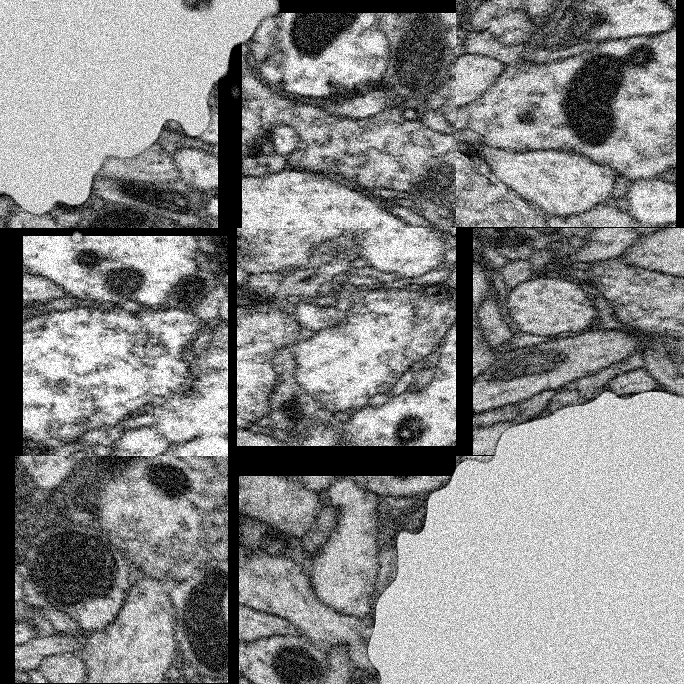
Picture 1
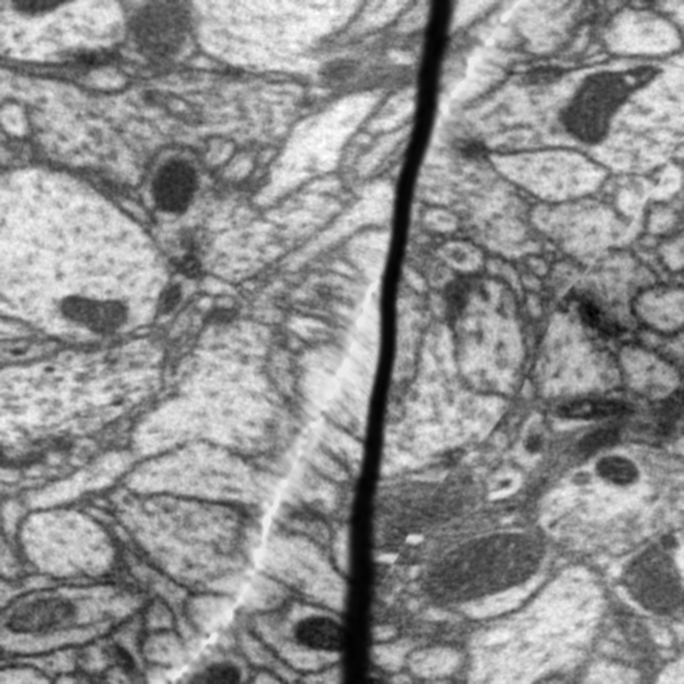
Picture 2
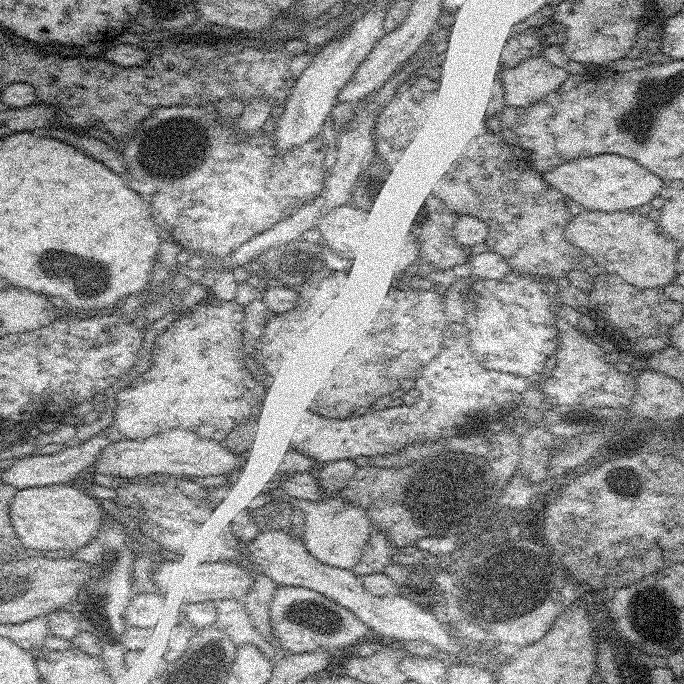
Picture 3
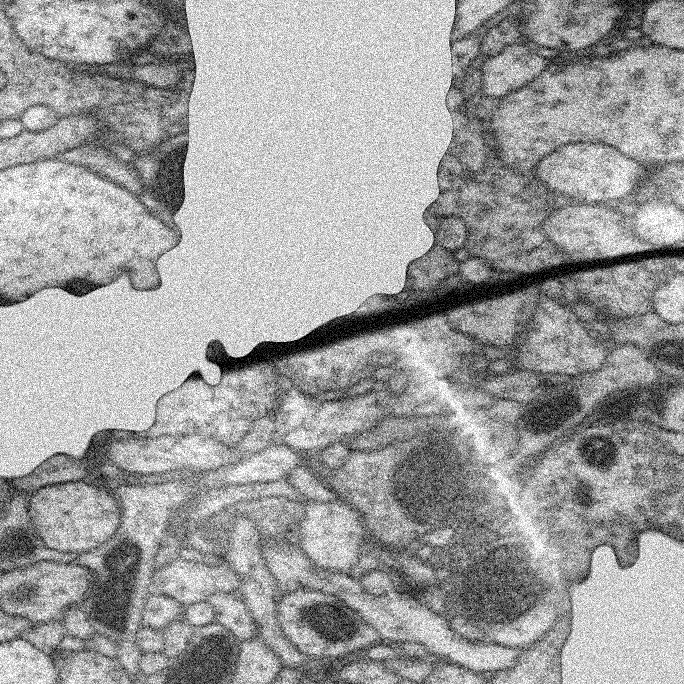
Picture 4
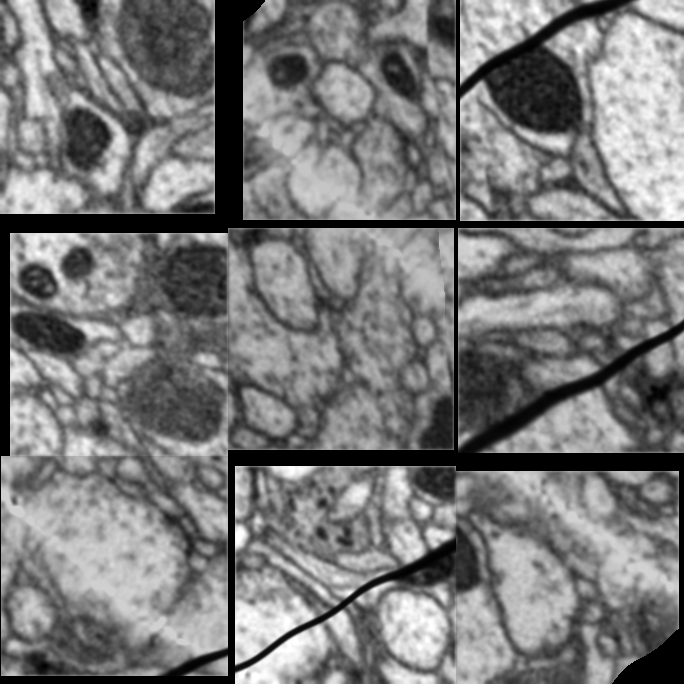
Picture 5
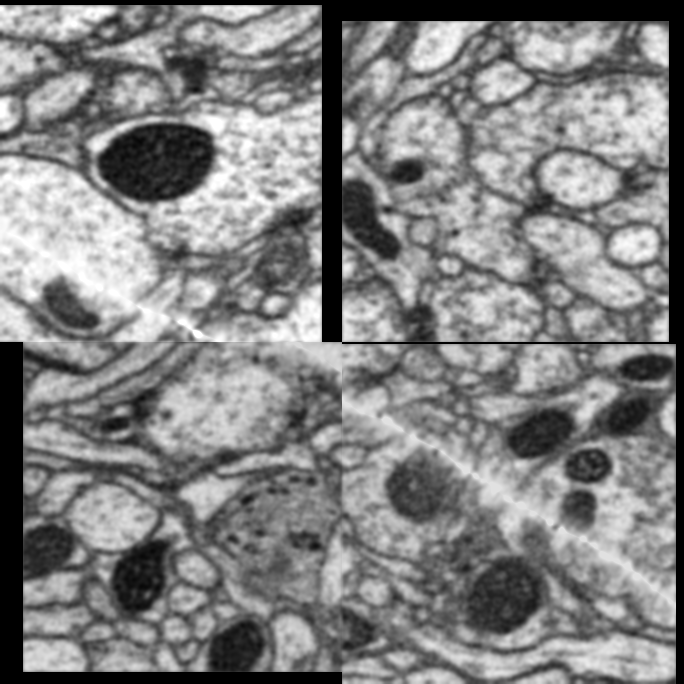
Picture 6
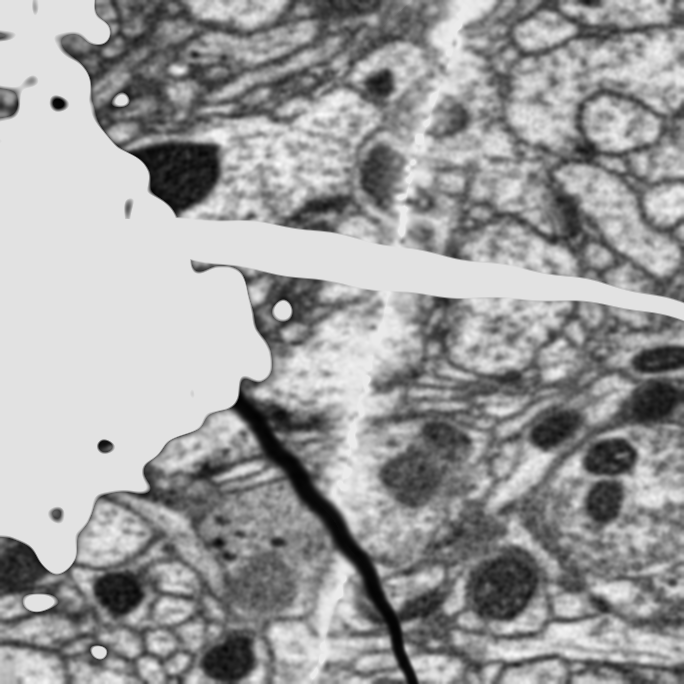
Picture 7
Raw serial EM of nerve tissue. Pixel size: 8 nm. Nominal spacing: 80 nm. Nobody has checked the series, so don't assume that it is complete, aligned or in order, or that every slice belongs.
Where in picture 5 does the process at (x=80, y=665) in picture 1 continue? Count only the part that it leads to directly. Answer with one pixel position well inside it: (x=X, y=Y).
(x=64, y=13)

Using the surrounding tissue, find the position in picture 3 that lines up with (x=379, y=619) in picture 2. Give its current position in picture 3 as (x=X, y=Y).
(x=423, y=634)

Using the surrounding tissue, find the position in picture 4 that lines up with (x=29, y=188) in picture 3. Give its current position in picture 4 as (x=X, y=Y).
(x=51, y=211)

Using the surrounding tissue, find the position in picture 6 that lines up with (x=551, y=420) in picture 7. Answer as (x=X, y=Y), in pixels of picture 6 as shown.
(x=533, y=425)

